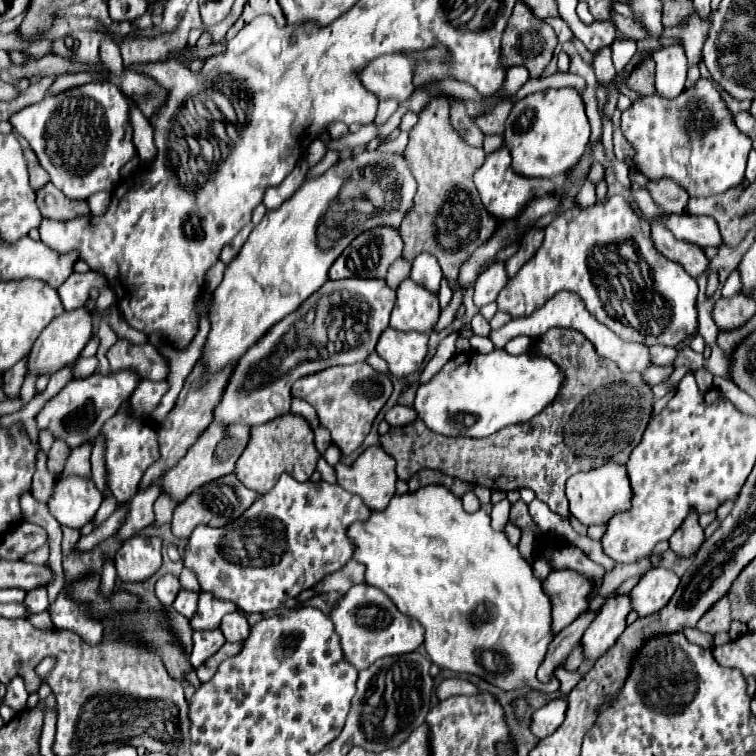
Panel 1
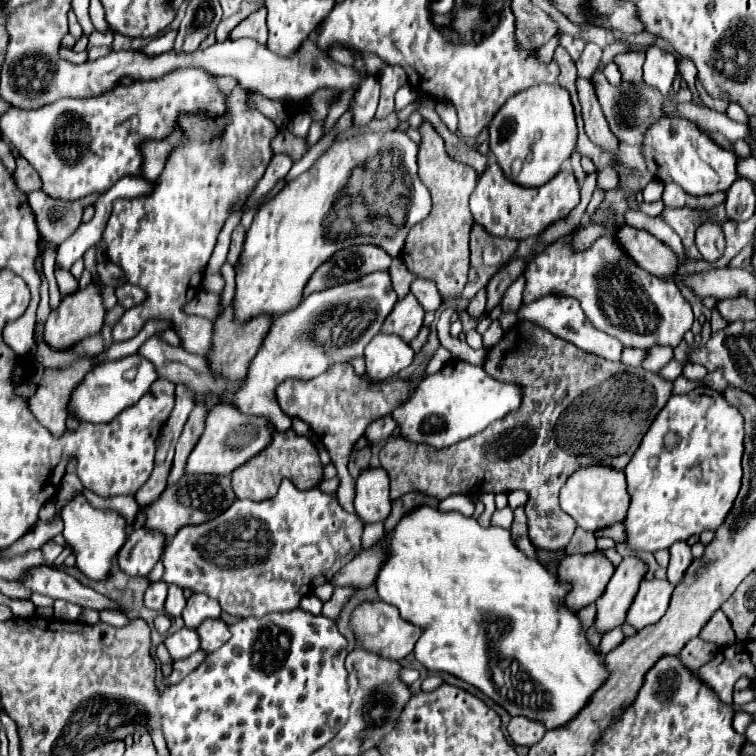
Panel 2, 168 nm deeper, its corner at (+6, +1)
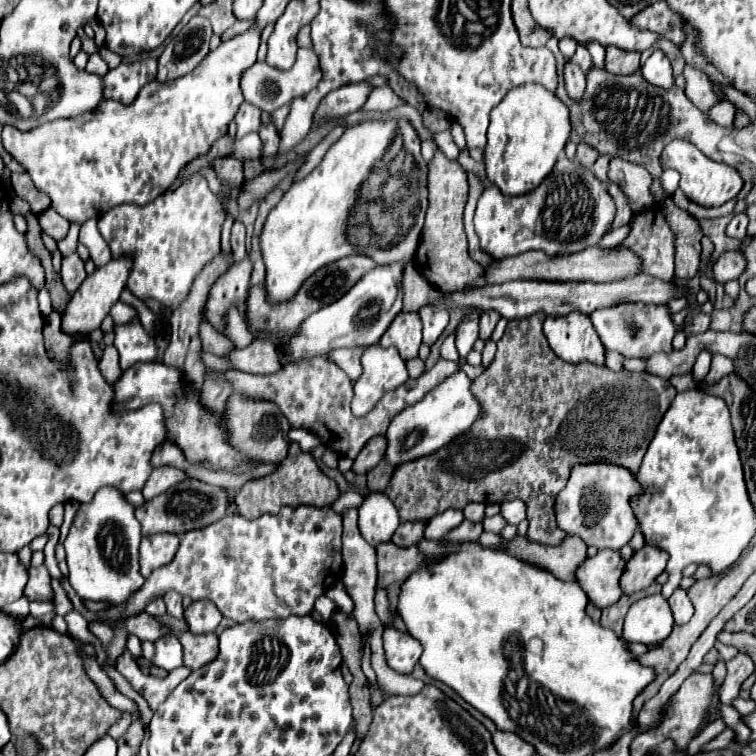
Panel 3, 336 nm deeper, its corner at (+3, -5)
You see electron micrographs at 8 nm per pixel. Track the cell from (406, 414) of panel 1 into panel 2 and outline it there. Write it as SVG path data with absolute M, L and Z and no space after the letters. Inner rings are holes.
M382 416L382 418L378 418L378 420L374 420L374 422L368 424L368 428L366 428L366 438L370 440L370 444L382 442L382 440L386 440L386 438L390 438L390 436L394 434L396 426L398 426L398 424L394 422L392 416Z

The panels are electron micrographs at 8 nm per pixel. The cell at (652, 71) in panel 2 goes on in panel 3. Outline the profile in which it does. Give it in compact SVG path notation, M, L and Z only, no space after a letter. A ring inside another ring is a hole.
M655 50L645 66L643 66L643 78L653 84L653 86L661 86L661 88L669 88L673 86L673 70L671 70L671 62L669 58L661 52L661 50Z

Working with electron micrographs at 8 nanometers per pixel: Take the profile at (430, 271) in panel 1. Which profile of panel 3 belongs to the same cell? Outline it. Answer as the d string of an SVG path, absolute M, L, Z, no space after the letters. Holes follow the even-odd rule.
M423 306L419 310L419 318L423 322L423 342L427 346L433 346L435 340L441 336L449 322L449 314L441 314L439 310L429 310L429 306Z

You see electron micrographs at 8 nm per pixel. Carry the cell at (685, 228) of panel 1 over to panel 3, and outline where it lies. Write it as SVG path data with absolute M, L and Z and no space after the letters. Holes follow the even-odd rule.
M729 252L729 254L723 254L715 266L713 266L713 272L715 272L715 280L719 282L729 282L729 280L737 280L743 272L745 272L745 266L747 266L747 260L741 252Z

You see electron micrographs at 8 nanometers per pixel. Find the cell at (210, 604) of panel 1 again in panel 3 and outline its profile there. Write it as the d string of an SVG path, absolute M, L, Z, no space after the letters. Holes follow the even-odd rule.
M195 600L185 610L185 620L189 624L189 630L193 634L205 634L215 632L215 628L221 622L221 612L211 600Z

